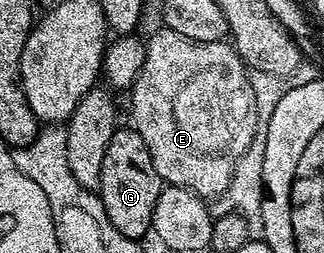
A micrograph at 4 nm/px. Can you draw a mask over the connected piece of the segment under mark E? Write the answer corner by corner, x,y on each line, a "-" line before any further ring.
165,26
148,36
144,66
128,92
130,112
134,115
134,131
144,138
144,146
148,146
148,154
152,154
152,166
156,166
156,174
160,174
167,185
187,188
203,198
222,195
236,170
237,160
260,132
257,100
250,85
250,75
233,43
220,40
192,42
192,38
184,38

